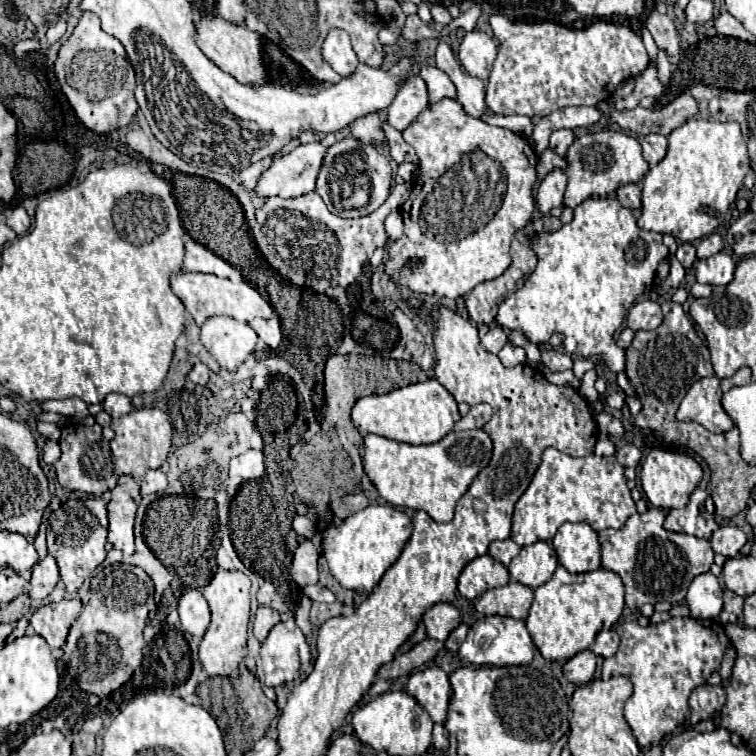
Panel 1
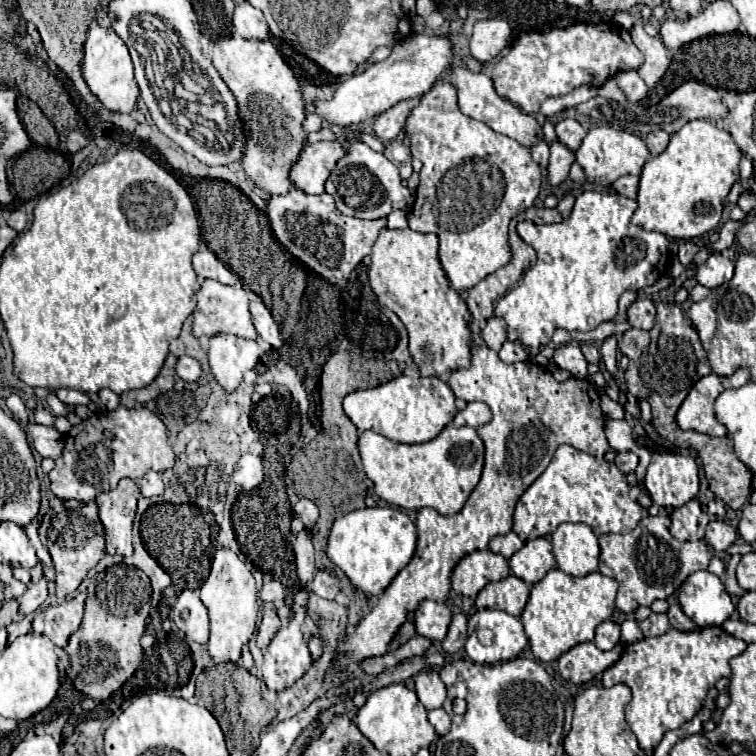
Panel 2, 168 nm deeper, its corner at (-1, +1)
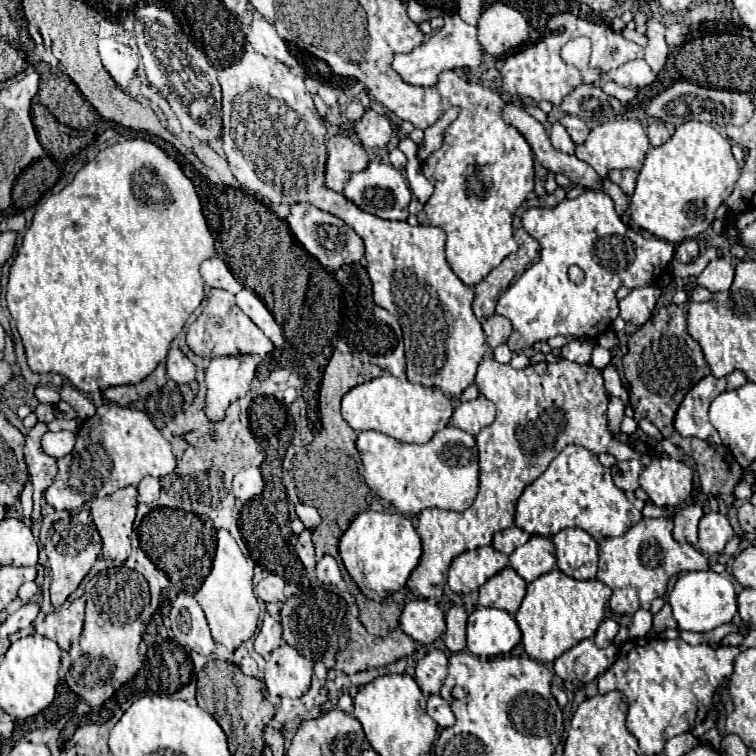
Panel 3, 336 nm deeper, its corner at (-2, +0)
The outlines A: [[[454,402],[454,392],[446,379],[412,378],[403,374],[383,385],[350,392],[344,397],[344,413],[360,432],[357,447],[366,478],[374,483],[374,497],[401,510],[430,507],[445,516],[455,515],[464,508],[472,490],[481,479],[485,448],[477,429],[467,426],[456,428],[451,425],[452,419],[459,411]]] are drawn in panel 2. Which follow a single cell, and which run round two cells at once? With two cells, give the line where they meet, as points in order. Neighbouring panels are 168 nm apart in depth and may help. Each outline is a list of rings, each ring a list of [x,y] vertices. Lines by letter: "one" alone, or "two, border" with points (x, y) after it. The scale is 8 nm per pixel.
A: two, border (450, 424), (433, 438), (418, 443), (396, 442), (368, 429), (360, 433)

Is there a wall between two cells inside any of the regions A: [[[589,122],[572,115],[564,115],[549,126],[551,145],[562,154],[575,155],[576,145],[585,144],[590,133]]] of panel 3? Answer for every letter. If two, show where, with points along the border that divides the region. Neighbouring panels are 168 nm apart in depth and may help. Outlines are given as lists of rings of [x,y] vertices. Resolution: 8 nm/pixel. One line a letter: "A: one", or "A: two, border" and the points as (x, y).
A: two, border (558, 120), (568, 133), (575, 145)

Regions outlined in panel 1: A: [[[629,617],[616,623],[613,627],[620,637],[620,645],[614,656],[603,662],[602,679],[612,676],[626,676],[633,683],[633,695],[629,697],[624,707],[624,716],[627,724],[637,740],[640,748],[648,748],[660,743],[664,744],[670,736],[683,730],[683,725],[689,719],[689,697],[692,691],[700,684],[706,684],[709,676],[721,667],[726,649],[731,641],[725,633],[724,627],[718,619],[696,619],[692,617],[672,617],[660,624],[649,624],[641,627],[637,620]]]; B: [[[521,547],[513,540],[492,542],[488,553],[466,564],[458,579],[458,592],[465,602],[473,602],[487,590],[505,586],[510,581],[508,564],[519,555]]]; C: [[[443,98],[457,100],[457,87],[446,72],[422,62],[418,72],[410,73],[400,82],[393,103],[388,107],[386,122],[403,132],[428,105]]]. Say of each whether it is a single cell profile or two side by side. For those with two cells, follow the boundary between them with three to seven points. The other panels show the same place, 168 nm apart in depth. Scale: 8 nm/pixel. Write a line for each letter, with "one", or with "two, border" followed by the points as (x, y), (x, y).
A: one
B: two, border (488, 552), (493, 558), (507, 567)
C: two, border (418, 71), (424, 79), (429, 104)

